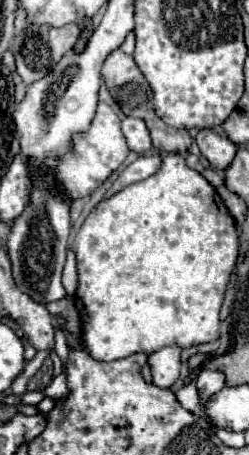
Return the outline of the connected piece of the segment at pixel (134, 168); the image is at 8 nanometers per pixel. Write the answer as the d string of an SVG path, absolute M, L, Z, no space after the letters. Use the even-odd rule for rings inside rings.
M142 155L142 157L138 157L134 163L130 163L130 165L118 175L118 179L116 179L116 181L110 185L110 189L106 191L104 199L110 197L112 193L120 191L122 187L130 185L130 183L136 183L136 181L140 181L140 179L146 179L146 177L154 175L154 173L158 171L158 167L160 167L160 155Z

